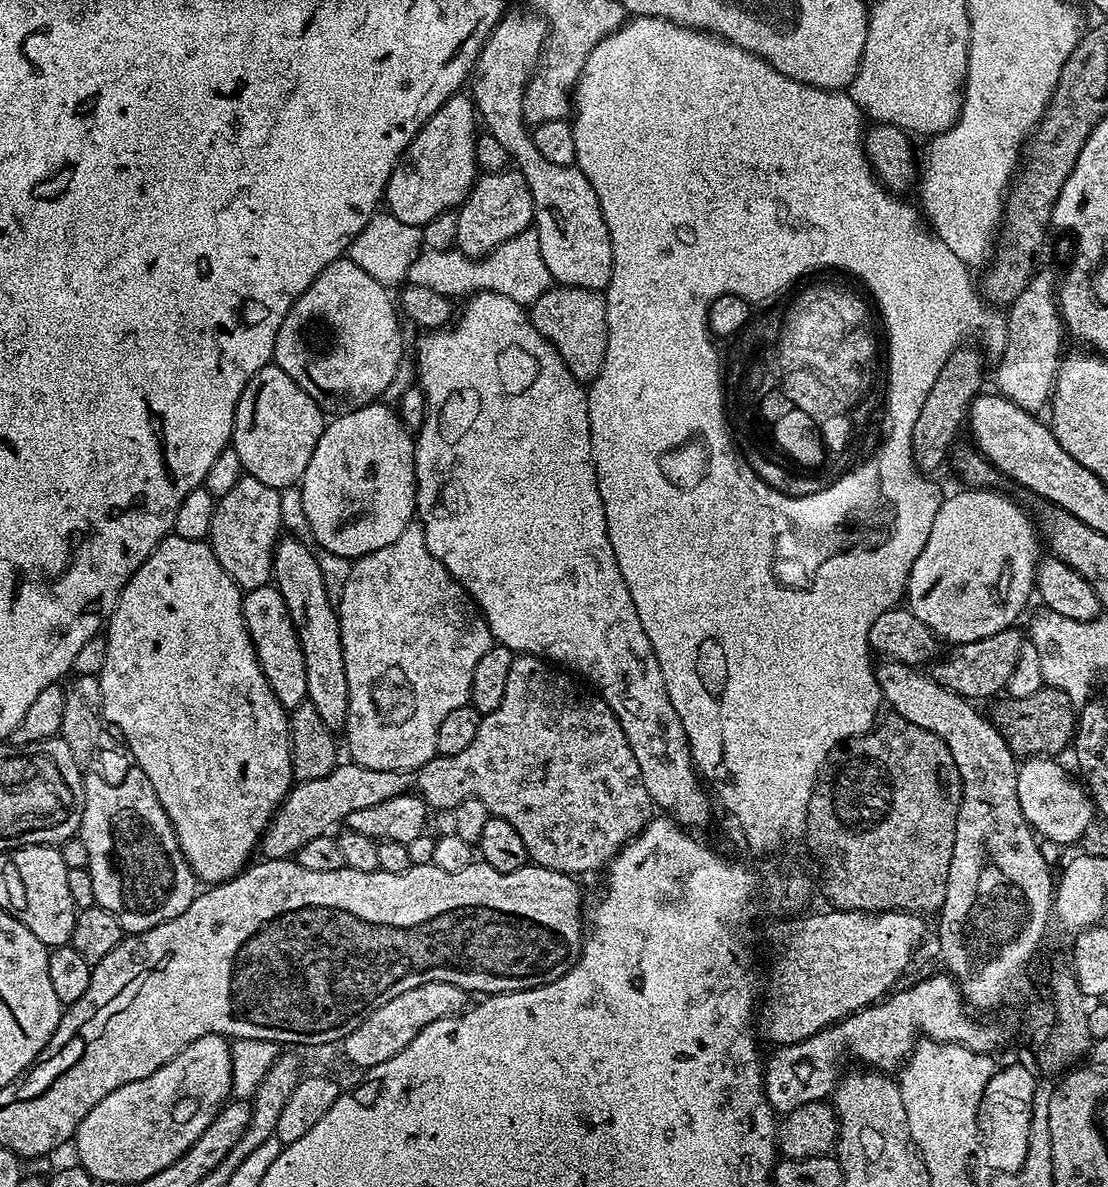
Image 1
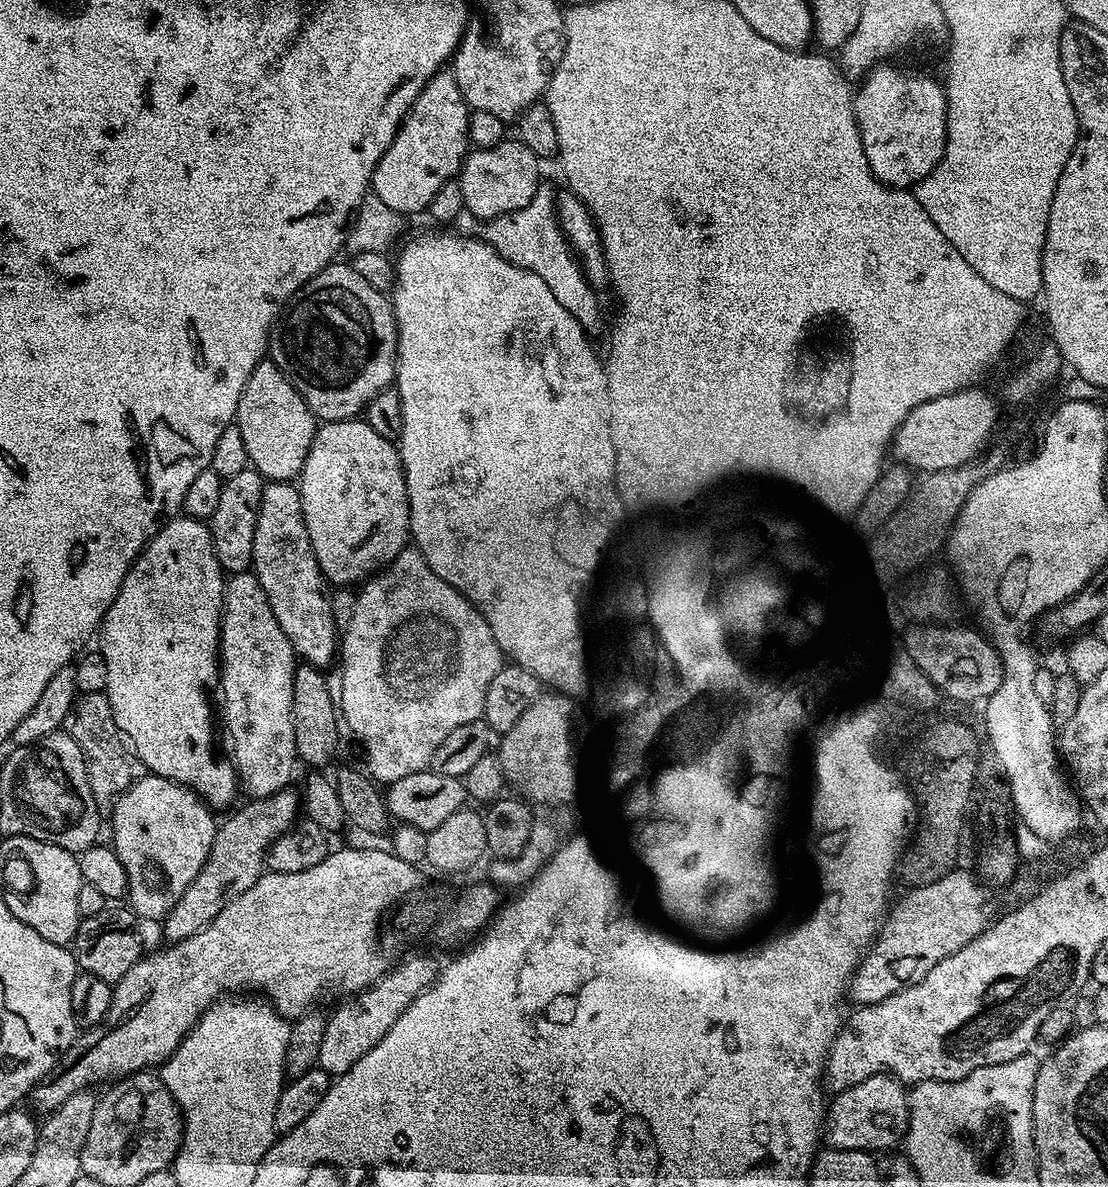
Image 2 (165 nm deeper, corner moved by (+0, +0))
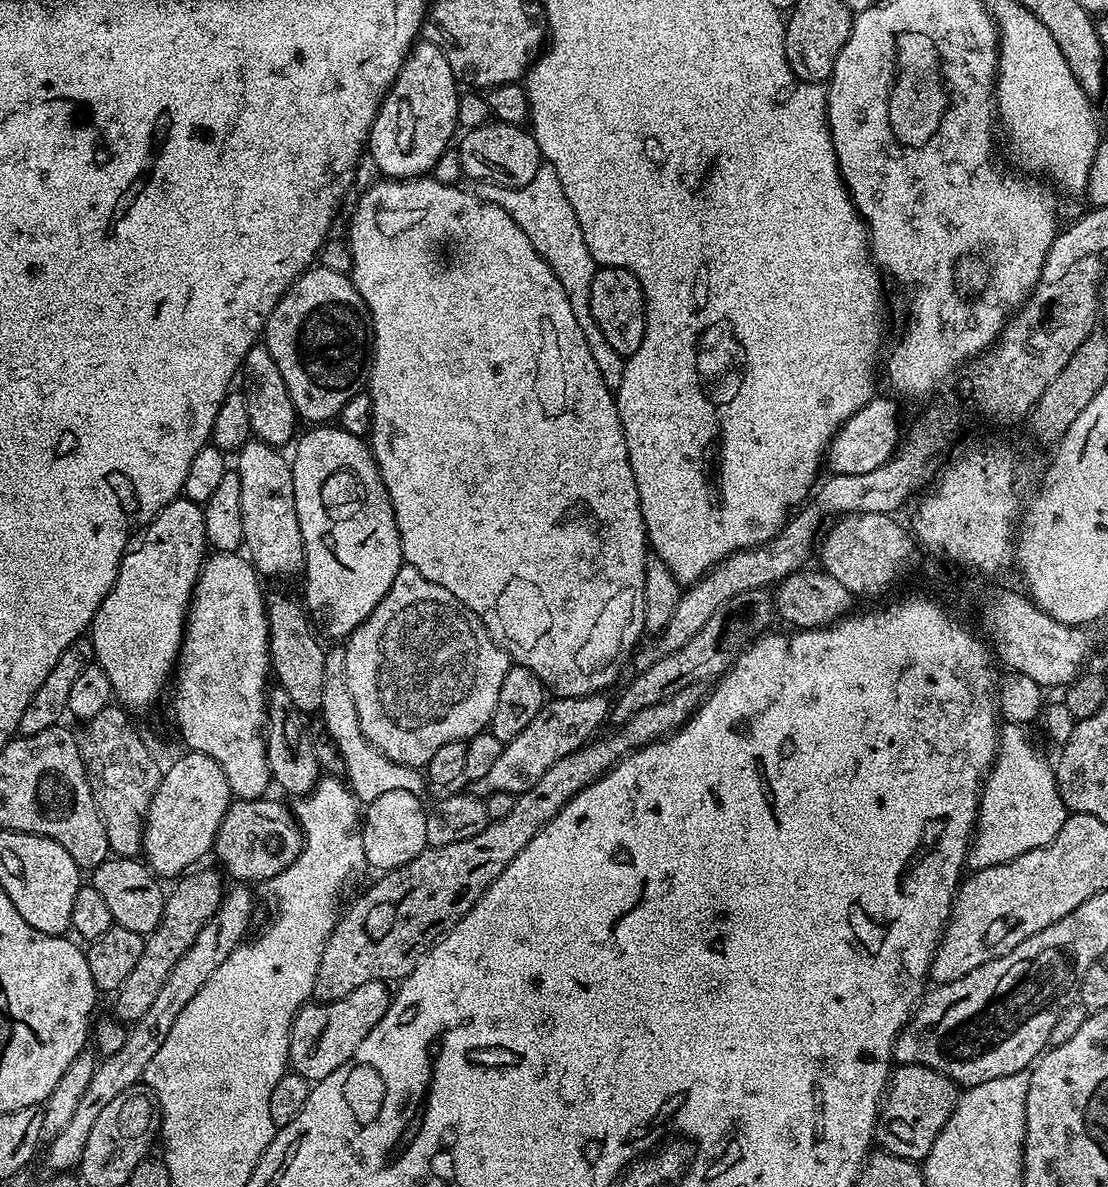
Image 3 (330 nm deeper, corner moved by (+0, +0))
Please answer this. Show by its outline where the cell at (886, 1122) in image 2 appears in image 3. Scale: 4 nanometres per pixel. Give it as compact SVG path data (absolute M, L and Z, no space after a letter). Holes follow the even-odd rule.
M902 1064L893 1071L888 1091L876 1121L875 1143L893 1156L923 1162L934 1146L934 1138L946 1126L956 1108L958 1086L942 1074L921 1064Z

